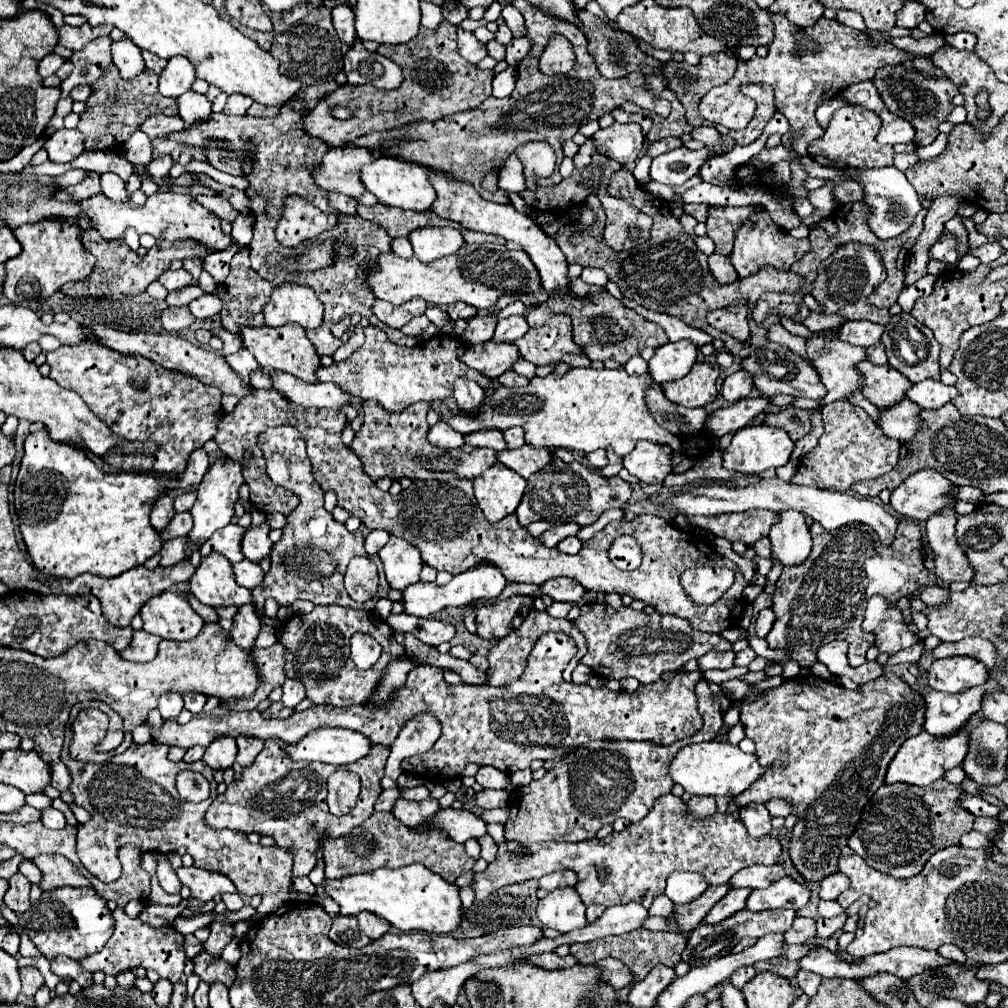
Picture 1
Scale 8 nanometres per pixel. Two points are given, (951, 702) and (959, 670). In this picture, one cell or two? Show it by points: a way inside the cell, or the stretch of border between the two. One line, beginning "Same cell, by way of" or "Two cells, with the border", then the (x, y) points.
Two cells, with the border (933, 690), (959, 693), (964, 691), (964, 689), (983, 685), (989, 678)

